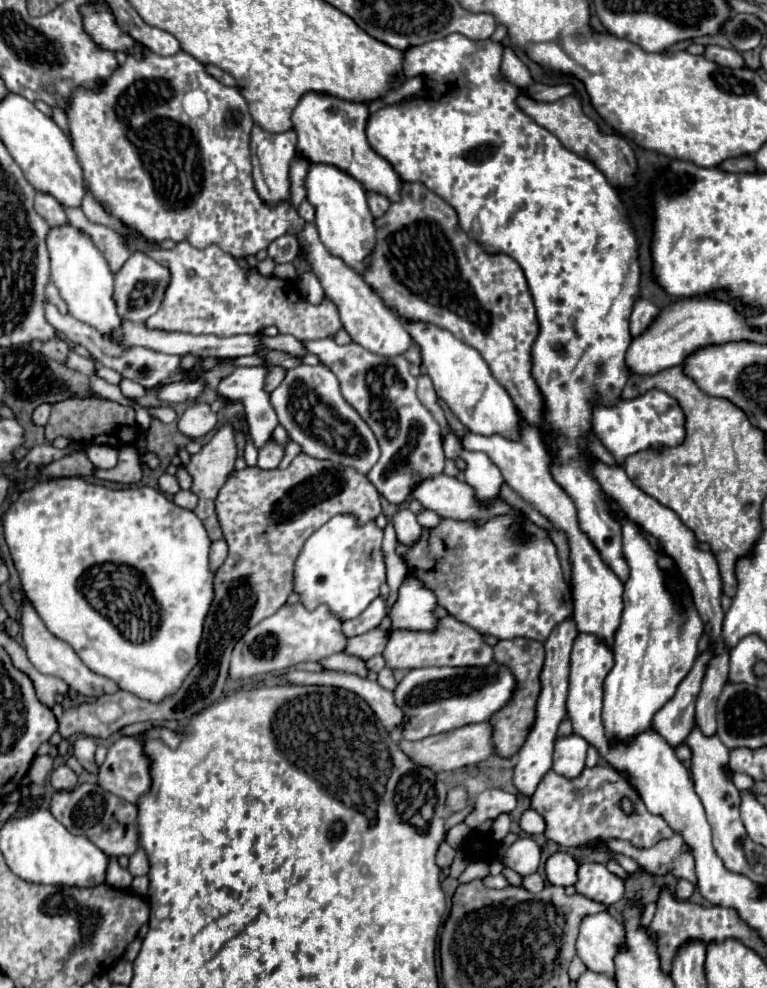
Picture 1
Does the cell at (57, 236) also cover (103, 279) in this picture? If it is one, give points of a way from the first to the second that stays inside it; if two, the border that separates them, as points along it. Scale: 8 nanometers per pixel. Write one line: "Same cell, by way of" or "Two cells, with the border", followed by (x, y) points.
Same cell, by way of (79, 263)

